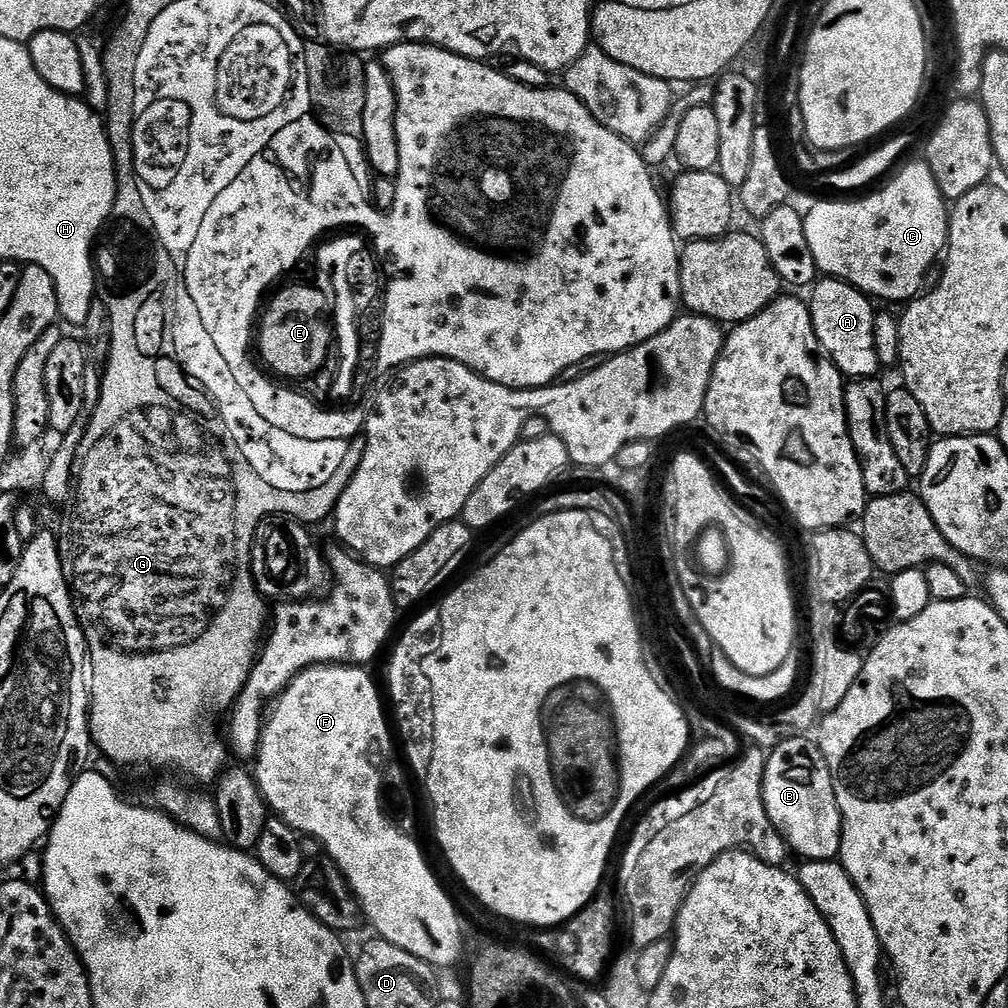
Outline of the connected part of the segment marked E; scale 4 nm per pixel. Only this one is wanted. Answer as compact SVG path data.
M296 284L280 291L265 314L263 311L258 324L256 346L260 348L267 366L288 378L306 378L316 373L323 366L329 348L330 351L332 348L329 308L329 297L312 286Z

